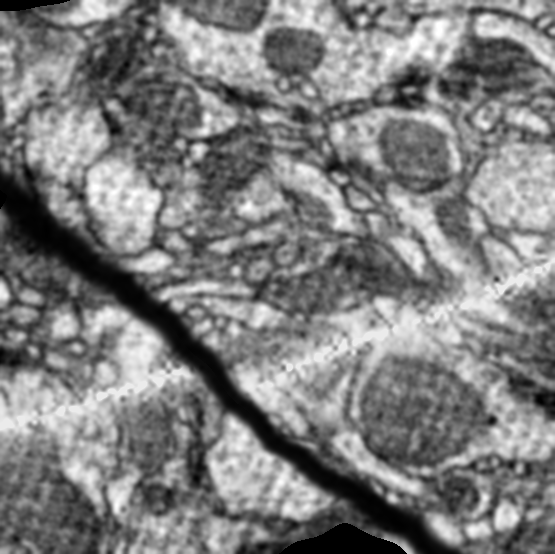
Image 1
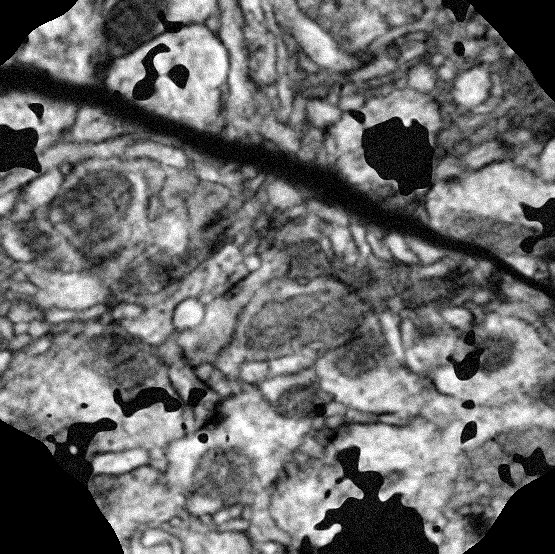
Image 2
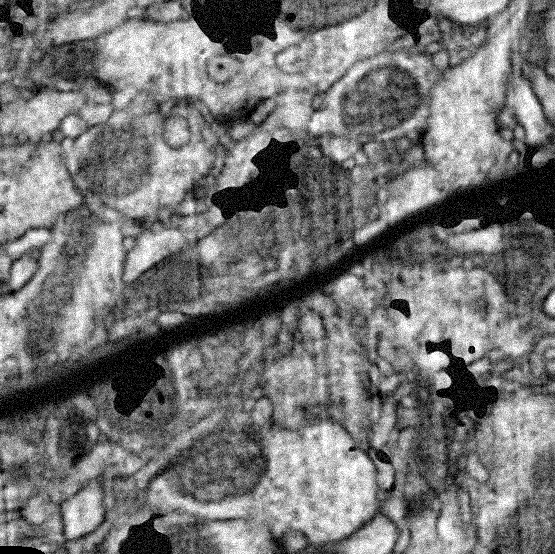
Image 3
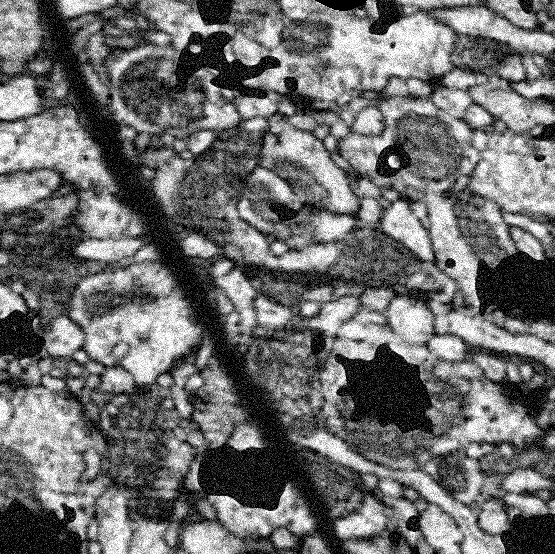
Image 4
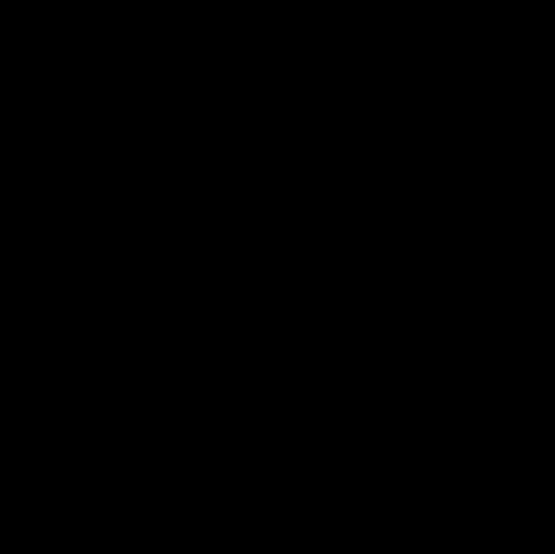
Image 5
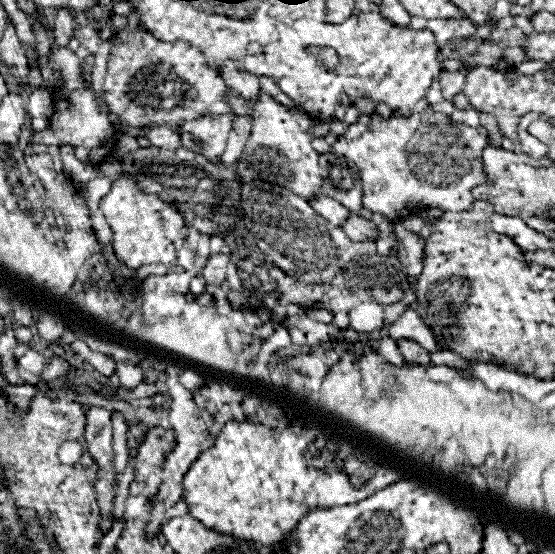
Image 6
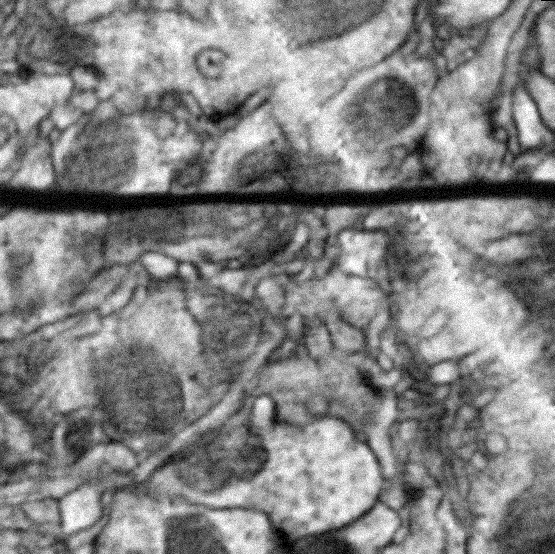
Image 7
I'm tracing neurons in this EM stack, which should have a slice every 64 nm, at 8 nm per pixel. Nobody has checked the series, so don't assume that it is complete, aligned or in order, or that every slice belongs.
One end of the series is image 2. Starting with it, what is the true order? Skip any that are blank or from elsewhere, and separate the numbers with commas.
2, 6, 7, 3, 4, 1

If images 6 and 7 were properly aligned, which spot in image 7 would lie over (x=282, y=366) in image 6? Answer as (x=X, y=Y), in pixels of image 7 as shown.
(x=243, y=318)

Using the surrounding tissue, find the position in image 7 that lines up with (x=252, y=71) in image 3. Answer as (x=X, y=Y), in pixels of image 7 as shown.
(x=242, y=67)

